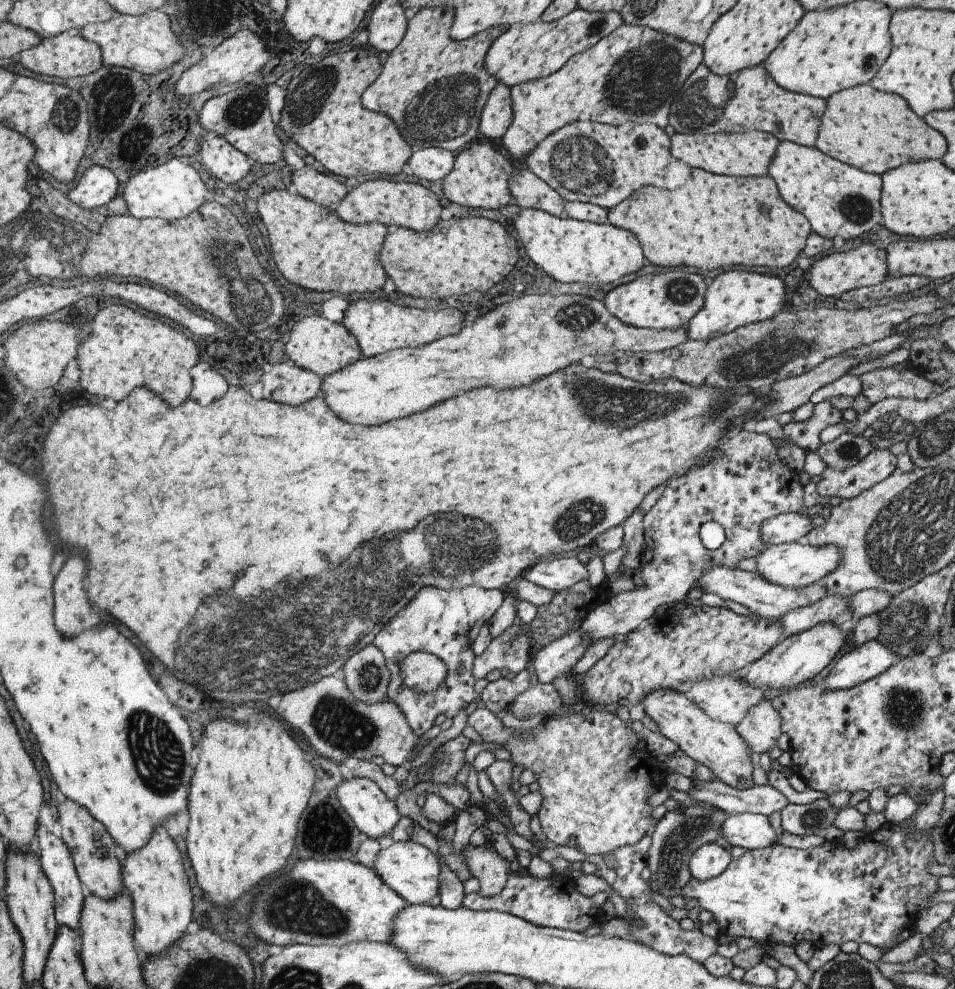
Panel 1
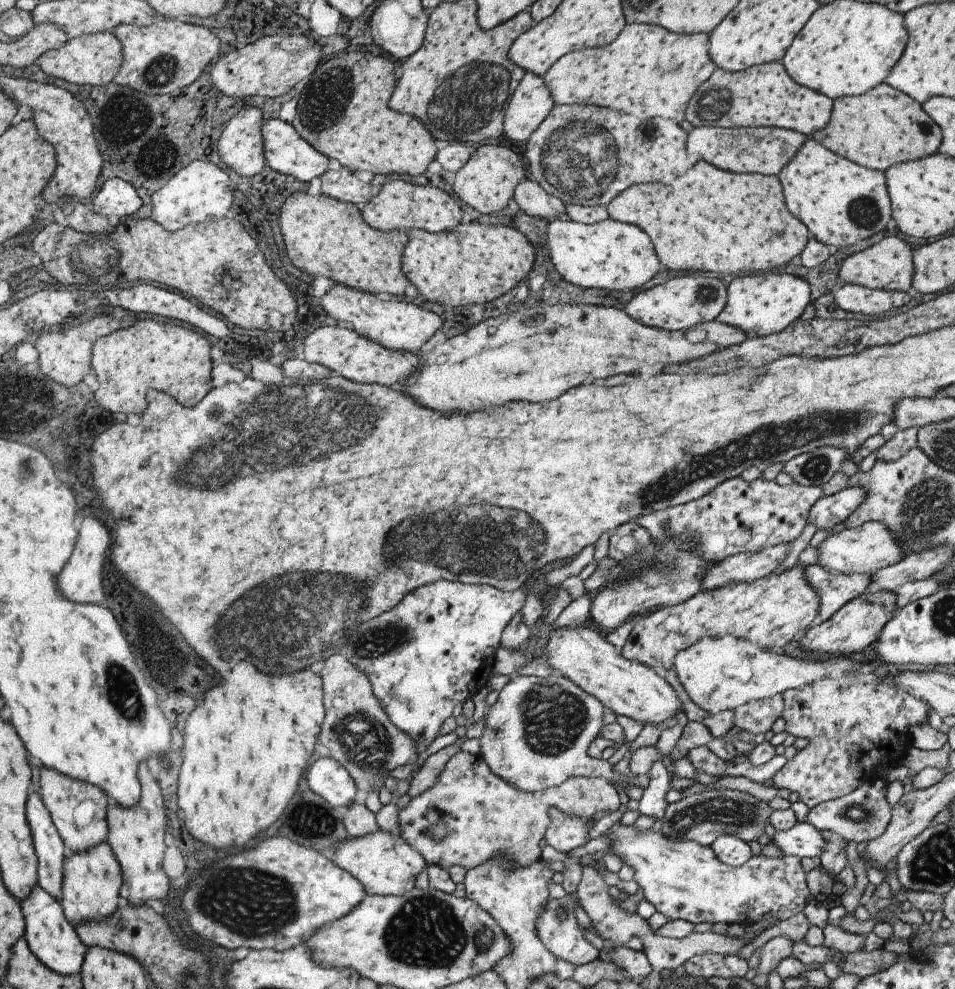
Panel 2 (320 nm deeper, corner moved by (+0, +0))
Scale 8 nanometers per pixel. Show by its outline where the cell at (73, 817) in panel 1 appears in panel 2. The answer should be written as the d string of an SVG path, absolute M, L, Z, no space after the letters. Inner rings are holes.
M43 768L43 776L40 776L39 793L45 801L45 806L51 812L53 824L57 827L69 852L87 852L89 848L93 848L101 842L108 842L108 816L111 800L104 790L89 784L89 782L73 780L73 778L65 776L57 770Z

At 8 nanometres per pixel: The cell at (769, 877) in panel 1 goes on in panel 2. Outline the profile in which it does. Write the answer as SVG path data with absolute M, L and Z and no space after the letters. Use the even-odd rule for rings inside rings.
M615 822L606 834L611 842L611 849L615 856L621 858L623 865L633 868L633 879L639 888L643 899L655 907L655 911L661 913L667 919L682 919L695 925L698 923L752 924L763 916L771 916L780 920L786 920L803 912L805 900L810 896L805 877L806 873L801 868L799 859L793 856L781 858L767 858L766 856L751 856L745 864L733 867L722 864L709 847L703 847L697 842L687 839L665 838L661 832L653 832L647 829L643 832L635 830L633 825L623 826Z

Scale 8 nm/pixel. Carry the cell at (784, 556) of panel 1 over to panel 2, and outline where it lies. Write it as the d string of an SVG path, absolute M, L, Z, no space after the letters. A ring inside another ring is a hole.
M867 522L861 526L829 534L817 546L817 565L829 574L869 574L900 562L903 550L895 542L893 534L879 522Z

